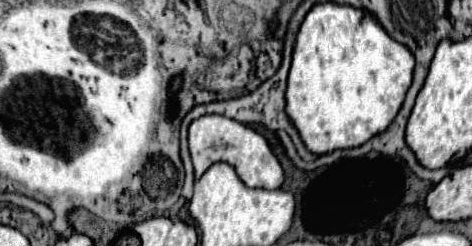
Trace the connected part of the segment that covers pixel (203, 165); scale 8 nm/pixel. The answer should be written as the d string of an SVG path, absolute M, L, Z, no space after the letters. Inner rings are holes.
M202 115L196 121L192 121L188 129L188 147L190 157L194 163L196 179L202 177L202 173L212 167L214 163L228 163L236 169L238 177L246 187L258 187L258 189L278 189L284 183L284 171L276 159L276 155L270 151L268 141L256 133L254 129L222 117L222 115Z

